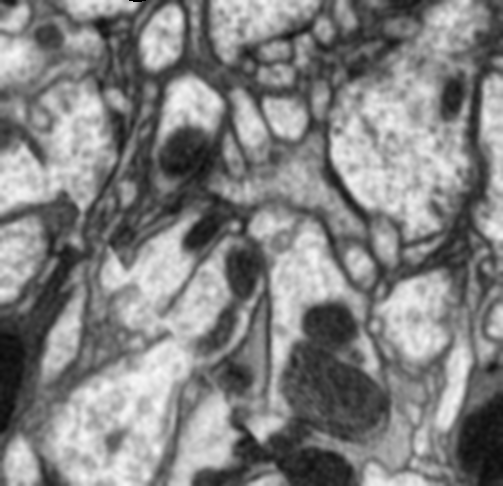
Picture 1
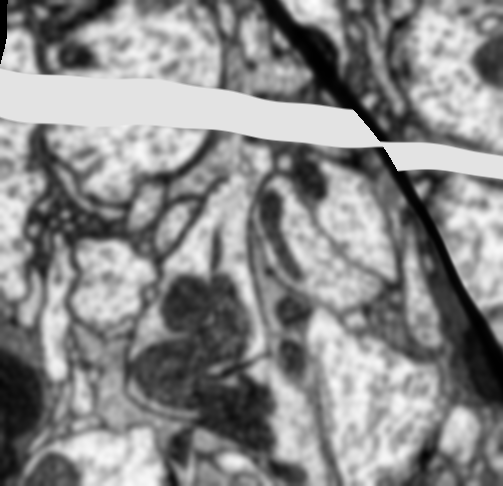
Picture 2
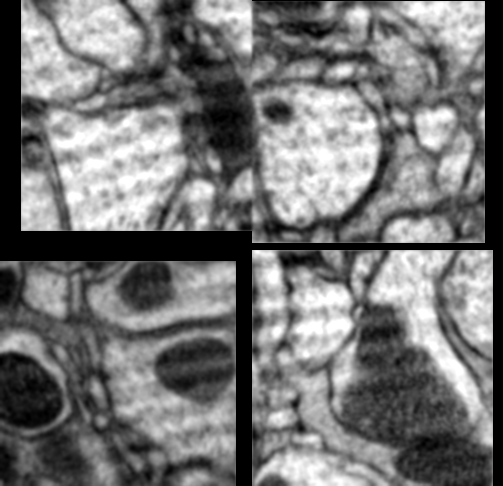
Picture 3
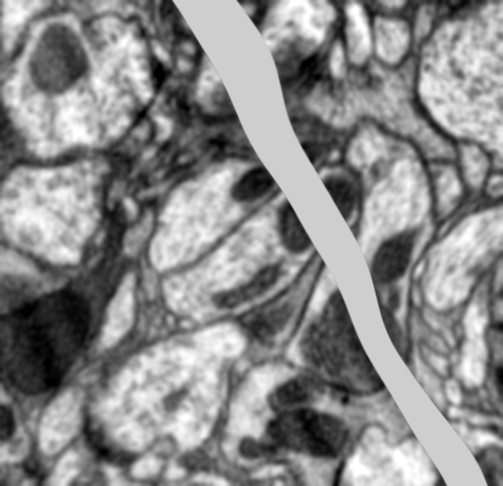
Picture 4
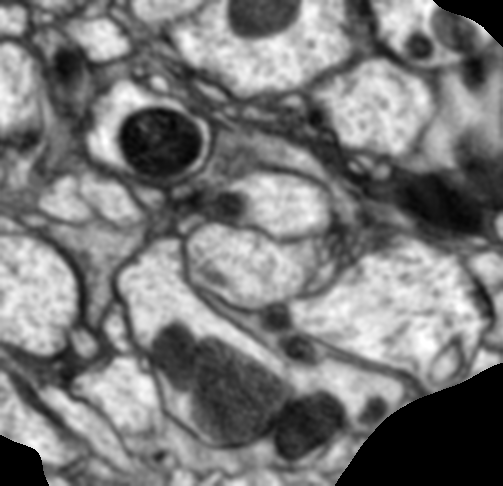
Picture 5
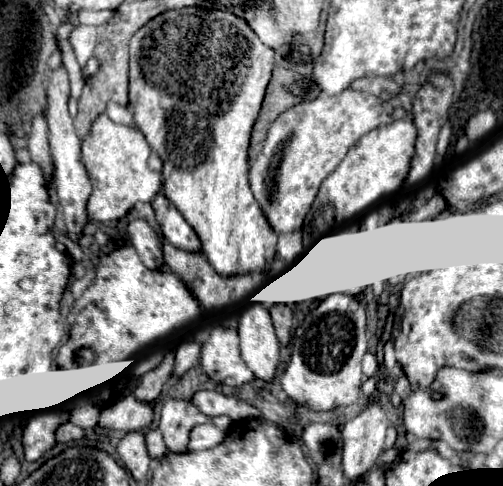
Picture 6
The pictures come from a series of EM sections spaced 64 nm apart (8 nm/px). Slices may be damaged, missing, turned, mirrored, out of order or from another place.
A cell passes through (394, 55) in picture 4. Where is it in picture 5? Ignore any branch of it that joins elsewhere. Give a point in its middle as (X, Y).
(58, 199)

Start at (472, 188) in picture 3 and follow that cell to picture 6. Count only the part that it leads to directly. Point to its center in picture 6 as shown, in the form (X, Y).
(281, 318)

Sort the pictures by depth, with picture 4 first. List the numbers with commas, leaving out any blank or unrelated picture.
4, 1, 2, 6, 5, 3

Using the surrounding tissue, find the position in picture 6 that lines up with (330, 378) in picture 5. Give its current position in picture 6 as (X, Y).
(293, 8)

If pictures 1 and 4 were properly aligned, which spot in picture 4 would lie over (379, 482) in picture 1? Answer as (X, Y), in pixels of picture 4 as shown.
(382, 448)

